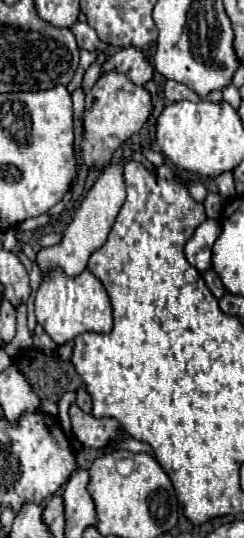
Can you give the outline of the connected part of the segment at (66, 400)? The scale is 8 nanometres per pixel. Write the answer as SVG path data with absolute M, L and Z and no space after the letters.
M68 392L65 393L58 402L58 419L60 419L60 425L62 427L62 430L69 437L72 434L72 429L68 410L70 406L75 402L75 398L75 392Z

